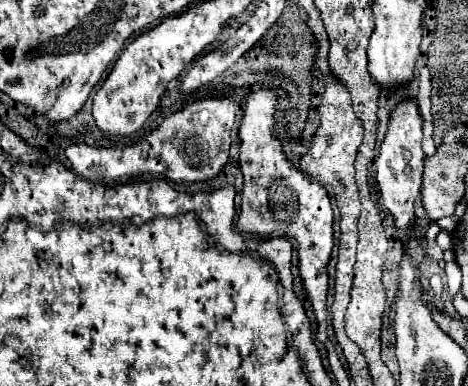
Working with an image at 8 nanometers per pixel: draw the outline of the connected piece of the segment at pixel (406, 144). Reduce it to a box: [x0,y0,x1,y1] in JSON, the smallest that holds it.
[376,100,424,228]

